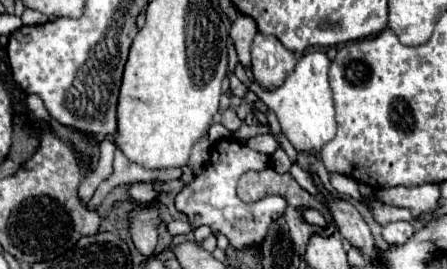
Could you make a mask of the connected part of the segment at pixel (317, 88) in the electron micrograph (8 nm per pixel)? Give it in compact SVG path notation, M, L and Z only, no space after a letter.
M322 51L306 53L298 61L294 73L284 81L284 85L278 87L276 91L268 91L268 93L248 78L240 63L236 66L234 74L246 85L248 90L257 94L268 105L268 109L272 109L276 113L282 133L286 135L286 139L294 145L294 149L298 153L318 153L322 149L322 145L332 141L336 135L332 89L328 85L328 77L326 77L328 67L330 67L330 59L326 57L326 53L322 53Z

